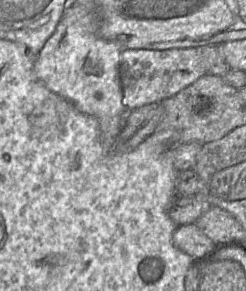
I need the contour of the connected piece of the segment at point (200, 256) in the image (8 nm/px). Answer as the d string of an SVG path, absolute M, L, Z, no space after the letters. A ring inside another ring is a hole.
M195 223L178 226L172 235L172 241L176 248L194 260L204 260L216 247Z

